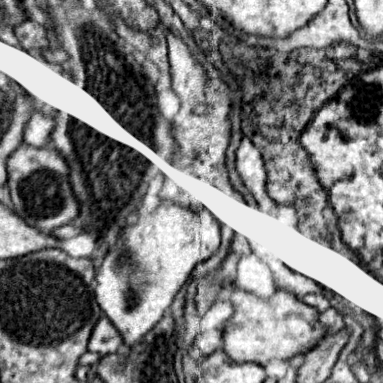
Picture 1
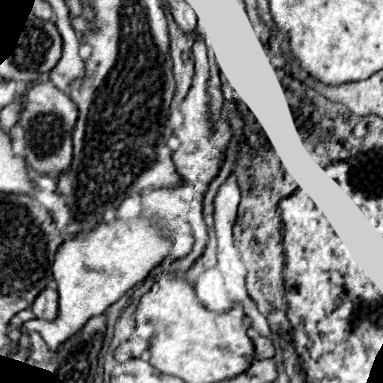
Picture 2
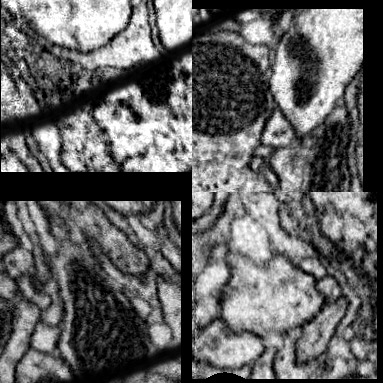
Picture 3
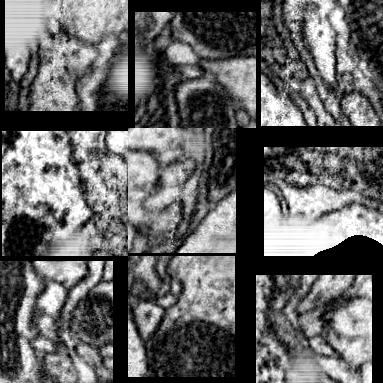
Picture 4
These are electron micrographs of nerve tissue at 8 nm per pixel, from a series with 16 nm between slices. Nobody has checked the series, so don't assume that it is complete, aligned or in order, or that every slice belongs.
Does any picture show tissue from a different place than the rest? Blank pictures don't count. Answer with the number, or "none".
none

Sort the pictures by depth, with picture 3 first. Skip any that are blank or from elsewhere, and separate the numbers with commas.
3, 1, 4, 2

